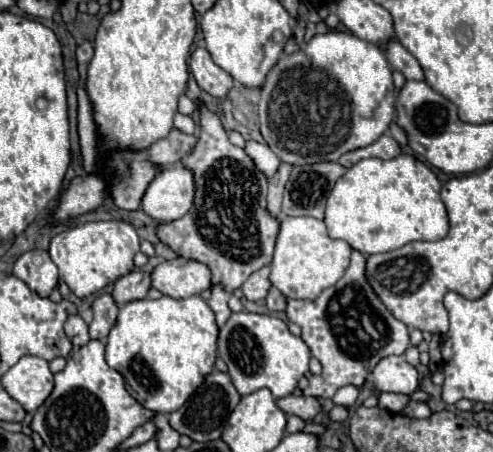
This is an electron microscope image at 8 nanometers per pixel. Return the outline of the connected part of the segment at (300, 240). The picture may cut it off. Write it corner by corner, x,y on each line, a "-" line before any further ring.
283,216
271,262
271,282
287,298
317,298
325,288
333,286
349,266
351,246
345,240
333,240
327,234
325,222
309,216

